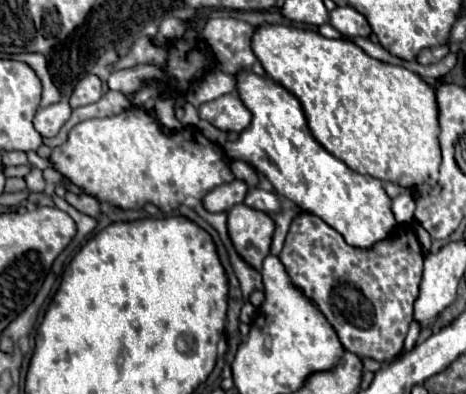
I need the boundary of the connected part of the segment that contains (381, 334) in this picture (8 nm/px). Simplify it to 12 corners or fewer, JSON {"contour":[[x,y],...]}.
{"contour":[[297,213],[279,259],[347,351],[403,349],[411,225],[363,251]]}

